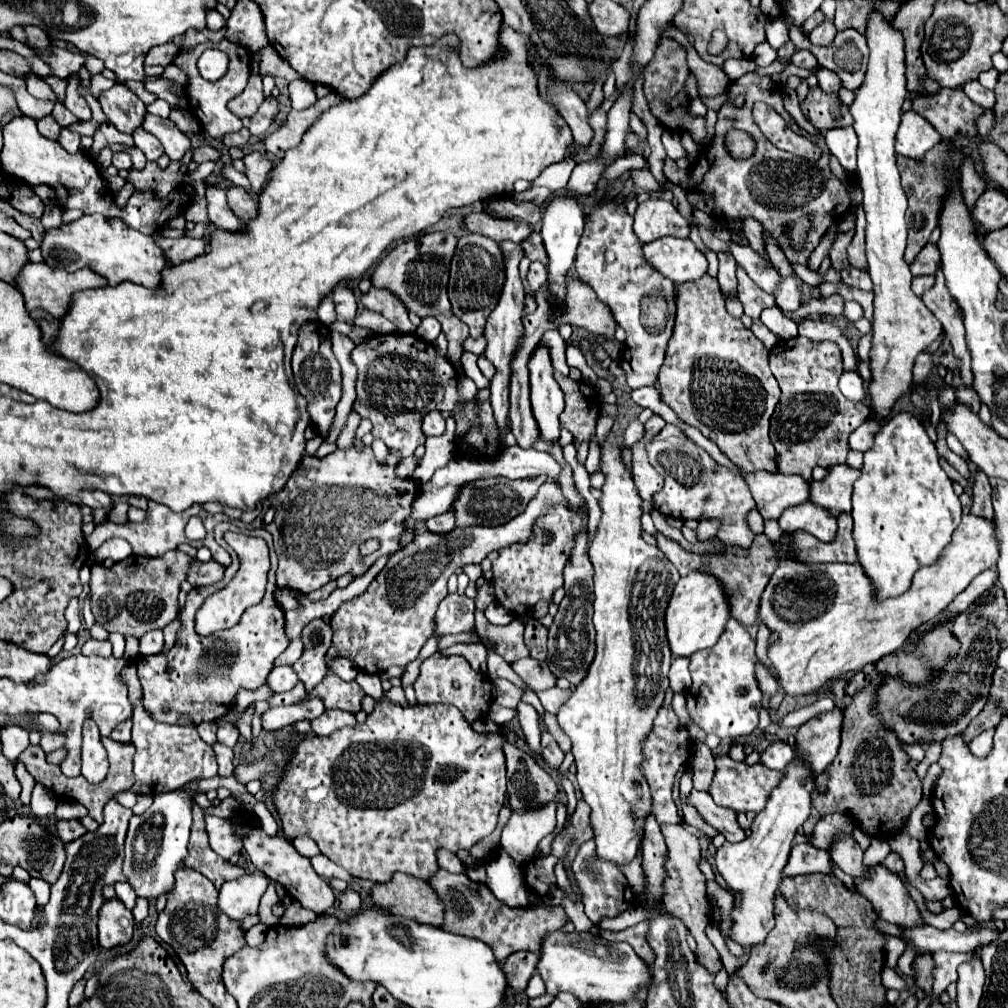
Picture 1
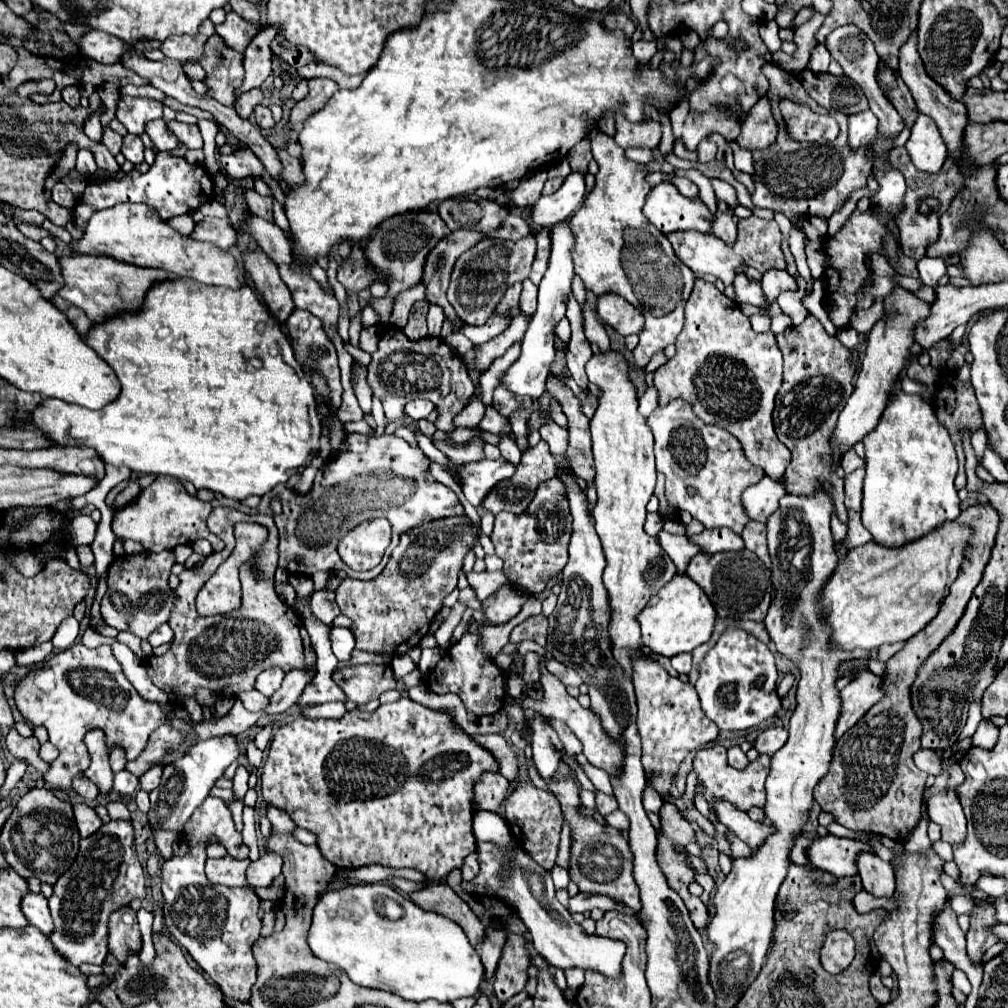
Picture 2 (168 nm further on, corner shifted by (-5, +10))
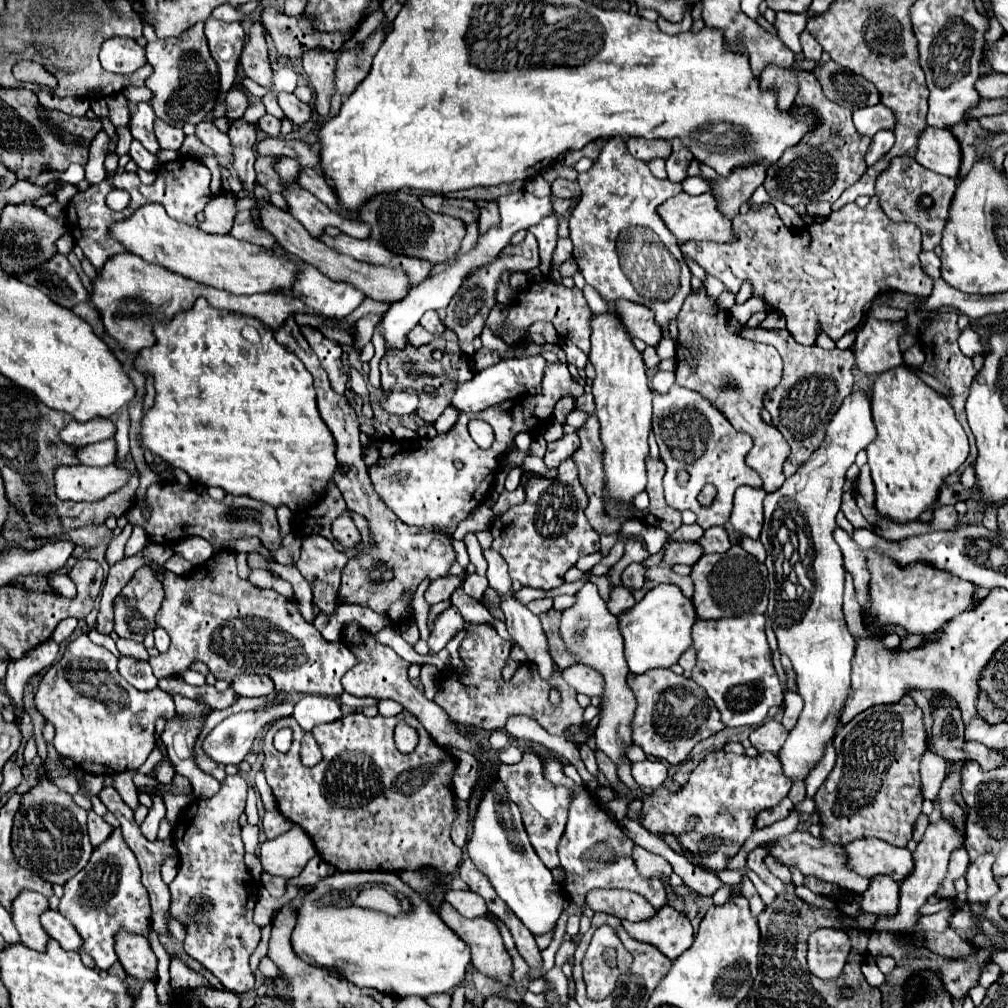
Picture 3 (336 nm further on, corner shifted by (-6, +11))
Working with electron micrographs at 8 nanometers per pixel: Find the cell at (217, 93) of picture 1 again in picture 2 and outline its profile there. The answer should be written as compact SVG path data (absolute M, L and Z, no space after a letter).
M212 35L204 45L204 55L198 59L206 71L204 83L208 85L208 97L222 105L234 107L234 91L244 81L244 53L230 49L222 37Z

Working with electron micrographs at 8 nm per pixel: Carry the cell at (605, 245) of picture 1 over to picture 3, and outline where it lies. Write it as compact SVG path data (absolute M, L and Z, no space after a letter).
M619 136L606 141L597 162L577 176L577 184L583 196L571 212L569 232L579 272L603 300L625 296L625 300L651 308L667 338L667 322L679 314L691 290L691 272L677 238L663 224L657 206L679 194L681 184L655 178L647 164L633 160Z

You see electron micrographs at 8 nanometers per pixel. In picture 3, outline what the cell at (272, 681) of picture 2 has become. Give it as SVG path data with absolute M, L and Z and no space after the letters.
M235 676L233 682L231 682L233 690L239 694L239 696L249 696L249 698L257 698L257 696L269 696L273 692L273 684L271 680L267 680L267 676Z

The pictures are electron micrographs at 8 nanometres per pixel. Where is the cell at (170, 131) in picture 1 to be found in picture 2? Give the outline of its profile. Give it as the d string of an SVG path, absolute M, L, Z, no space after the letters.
M166 121L168 129L188 147L188 149L202 149L202 135L198 131L196 125L188 125L188 123L180 123L180 121Z

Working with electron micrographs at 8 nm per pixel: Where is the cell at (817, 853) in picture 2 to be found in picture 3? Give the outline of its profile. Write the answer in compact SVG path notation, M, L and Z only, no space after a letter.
M855 840L855 844L847 844L845 846L849 860L851 860L851 868L855 868L855 872L859 872L861 876L873 878L873 876L891 876L897 884L901 884L905 880L905 876L909 876L913 872L913 854L907 848L897 848L891 846L883 840Z

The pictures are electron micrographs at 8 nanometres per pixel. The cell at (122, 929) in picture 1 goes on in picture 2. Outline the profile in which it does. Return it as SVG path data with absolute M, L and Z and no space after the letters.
M122 907L112 911L108 929L110 929L108 949L120 963L126 963L130 953L138 953L142 949L142 937L134 909Z

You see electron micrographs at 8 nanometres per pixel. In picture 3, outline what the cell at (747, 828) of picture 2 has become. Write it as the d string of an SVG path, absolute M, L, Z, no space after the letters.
M795 830L789 836L777 838L773 842L773 846L771 846L771 856L777 856L777 860L783 860L785 866L797 866L805 876L807 874L819 876L819 880L827 880L827 882L837 884L839 888L845 888L845 890L855 892L855 894L863 894L869 888L869 884L871 884L871 878L859 876L857 872L853 872L847 866L847 852L845 852L843 846L823 844L823 840L813 838L809 832Z

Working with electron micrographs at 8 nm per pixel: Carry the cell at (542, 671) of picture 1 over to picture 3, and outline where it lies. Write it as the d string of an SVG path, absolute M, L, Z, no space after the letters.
M577 664L577 666L569 666L563 670L563 678L567 684L571 684L577 692L587 694L587 696L603 696L603 686L605 680L603 676L599 676L599 672L591 666L585 664Z

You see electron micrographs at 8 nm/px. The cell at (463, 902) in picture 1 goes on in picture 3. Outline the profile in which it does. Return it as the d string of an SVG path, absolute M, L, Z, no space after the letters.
M627 890L589 892L587 906L593 908L595 912L605 912L617 916L619 920L629 920L629 922L649 920L657 914L657 908L653 908L643 896Z

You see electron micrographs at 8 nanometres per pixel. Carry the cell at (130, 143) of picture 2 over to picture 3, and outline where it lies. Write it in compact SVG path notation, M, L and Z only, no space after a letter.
M133 140L131 142L131 160L141 168L141 170L147 170L147 172L153 172L157 168L157 156L153 156L149 150L143 148L141 142Z

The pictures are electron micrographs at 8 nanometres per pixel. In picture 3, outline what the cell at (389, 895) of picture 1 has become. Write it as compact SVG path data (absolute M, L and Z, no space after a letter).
M445 902L445 904L441 906L439 916L441 916L441 920L471 948L471 964L473 964L481 974L485 974L485 976L489 976L489 978L501 982L503 986L509 986L509 984L513 982L513 962L511 962L511 956L509 956L509 952L505 950L503 940L501 940L501 934L499 934L497 926L495 926L491 920L487 920L487 918L473 918L473 920L469 920L469 918L465 918L465 916L461 916L449 902Z

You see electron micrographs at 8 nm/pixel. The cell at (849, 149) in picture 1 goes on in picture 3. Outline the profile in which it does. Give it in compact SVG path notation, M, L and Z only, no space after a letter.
M877 104L871 108L861 108L853 112L853 122L859 134L863 136L875 136L881 130L893 130L897 124L897 118L891 108Z

